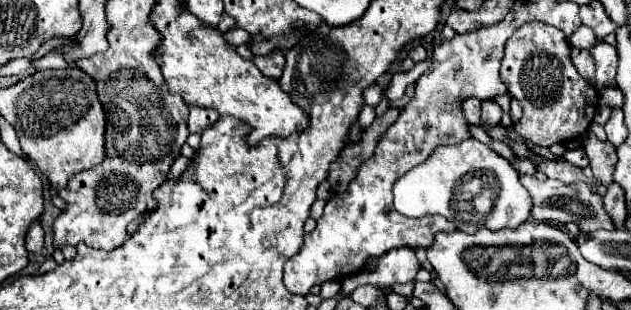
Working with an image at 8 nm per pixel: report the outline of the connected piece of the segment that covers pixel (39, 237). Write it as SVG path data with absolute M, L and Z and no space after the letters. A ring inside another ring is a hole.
M35 220L33 226L27 230L25 246L29 252L41 252L43 250L43 228L41 228L39 220Z

